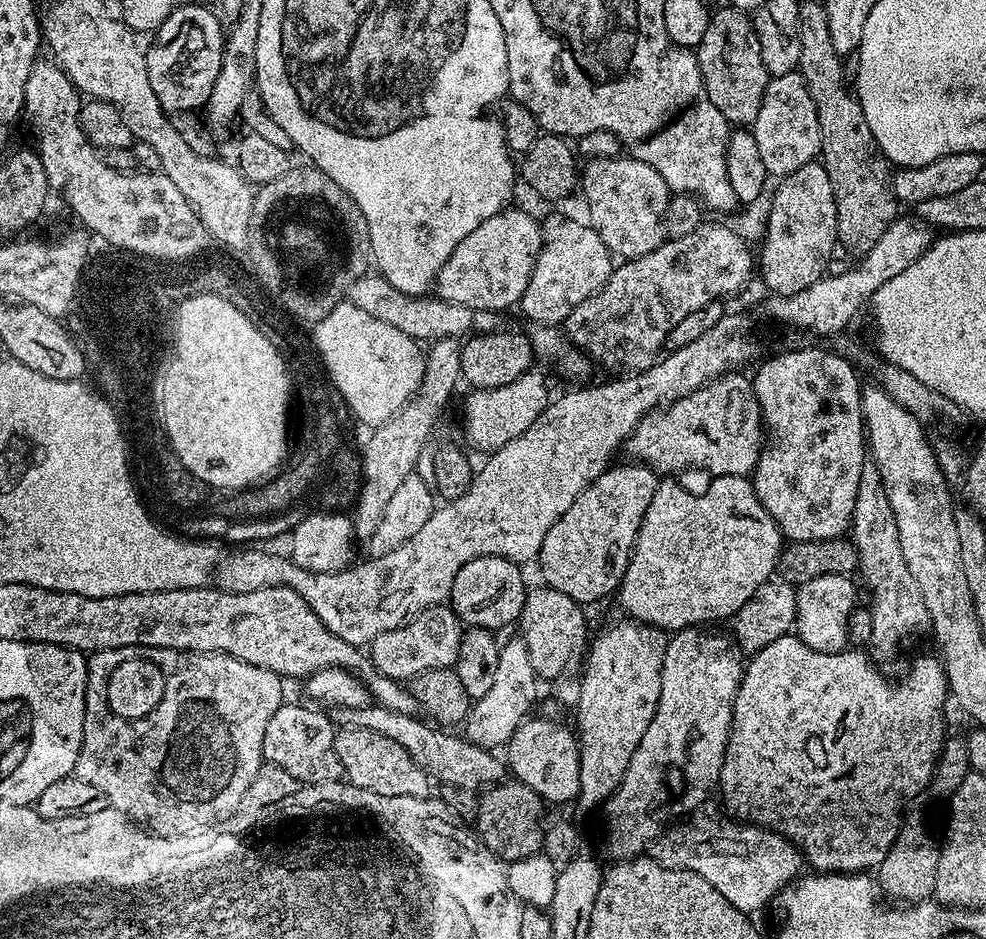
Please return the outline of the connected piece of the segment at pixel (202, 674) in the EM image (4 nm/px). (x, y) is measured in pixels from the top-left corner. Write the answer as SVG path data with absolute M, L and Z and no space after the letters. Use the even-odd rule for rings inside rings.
M150 646L93 652L87 661L84 744L80 747L75 776L82 778L82 782L98 786L98 790L106 794L111 807L158 836L184 837L231 821L241 811L242 798L246 798L246 790L250 790L250 782L254 782L254 774L258 774L264 760L262 738L266 734L266 722L270 722L274 710L285 703L281 677L275 676L268 668L250 666L250 662L226 654L179 652L173 648ZM126 658L154 666L162 678L164 690L162 698L152 708L143 708L130 722L104 706L104 682L106 678L114 678L110 670L114 670L116 664L126 662Z

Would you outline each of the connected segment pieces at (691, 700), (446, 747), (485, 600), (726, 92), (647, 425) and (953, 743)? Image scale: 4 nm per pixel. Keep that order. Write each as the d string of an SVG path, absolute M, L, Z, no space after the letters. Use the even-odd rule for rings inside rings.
M699 627L694 628L681 628L679 632L671 633L668 645L666 646L666 654L662 658L662 670L660 673L662 674L662 690L660 691L660 697L658 698L658 702L656 703L656 713L654 714L654 718L650 722L650 726L646 726L646 734L642 734L642 742L638 742L638 750L634 750L634 758L630 758L630 766L626 766L626 774L622 778L622 782L616 787L615 792L612 793L612 797L603 805L602 813L604 812L604 836L608 839L608 852L612 855L612 858L631 858L633 856L639 856L641 853L645 851L653 842L660 839L662 835L662 830L667 829L669 825L673 822L679 821L681 818L693 813L697 808L700 807L701 804L705 803L709 799L708 796L711 792L714 792L714 789L720 783L720 771L722 770L722 766L724 765L724 755L726 754L726 750L728 749L728 732L732 728L732 707L734 706L734 698L736 697L736 692L740 688L740 677L742 675L741 665L736 665L736 660L732 656L728 656L727 648L729 644L730 648L730 640L727 635L724 636L711 636L710 633L704 632L708 630L701 630Z
M369 706L367 708L332 708L330 712L333 724L346 728L374 730L374 734L386 734L394 738L414 758L414 762L433 781L441 780L441 785L449 788L480 790L485 786L501 783L506 776L506 764L495 751L471 744L463 735L451 736L451 731L431 723L423 724L420 718L391 712L389 708ZM505 772L505 776L504 776ZM481 787L481 788L480 788ZM480 788L480 789L476 789Z
M483 556L466 562L454 577L450 607L464 626L497 630L507 624L515 625L524 609L526 583L520 573L521 565L501 556Z
M725 6L711 13L706 26L706 35L694 49L696 60L700 64L700 73L706 86L706 94L714 106L718 106L721 117L732 126L748 126L758 118L759 107L762 106L763 95L766 94L769 82L766 66L762 66L762 50L758 50L758 38L752 25L749 13L739 8Z
M725 374L717 380L710 380L705 387L669 404L664 415L653 416L644 421L643 428L635 430L632 438L627 441L626 448L632 451L631 459L651 468L657 474L676 474L672 472L680 472L683 468L705 468L706 471L712 472L708 474L713 477L747 477L756 469L760 449L766 440L766 429L756 391L752 389L752 380L736 375Z
M949 735L944 741L944 747L940 750L940 759L936 761L936 770L932 773L932 779L908 805L900 826L898 838L894 838L894 846L890 846L890 854L882 858L879 868L875 869L874 880L879 891L888 896L893 896L893 901L907 902L909 905L918 904L921 900L927 900L935 893L936 879L938 878L938 858L940 857L941 841L938 839L938 824L936 828L936 811L945 802L951 801L952 795L958 790L958 786L967 778L970 771L968 762L967 743L963 739Z

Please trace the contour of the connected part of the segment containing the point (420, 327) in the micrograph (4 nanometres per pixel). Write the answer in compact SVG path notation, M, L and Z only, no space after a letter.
M365 274L358 278L349 290L347 299L354 306L358 306L358 310L366 310L366 314L372 314L382 322L390 322L390 326L398 326L402 334L412 337L417 342L464 338L473 330L477 333L495 332L501 327L501 313L475 312L473 308L451 304L439 298L428 300L427 295L407 296L402 294L402 290L394 290L394 286L390 286L386 278L379 274Z

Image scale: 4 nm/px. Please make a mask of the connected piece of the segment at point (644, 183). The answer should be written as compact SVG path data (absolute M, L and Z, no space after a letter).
M627 154L589 159L582 168L582 192L583 188L584 200L588 203L587 223L600 235L609 252L620 258L635 258L650 254L659 244L664 243L666 239L664 217L668 214L670 190L662 174L658 174L654 166L635 160Z

